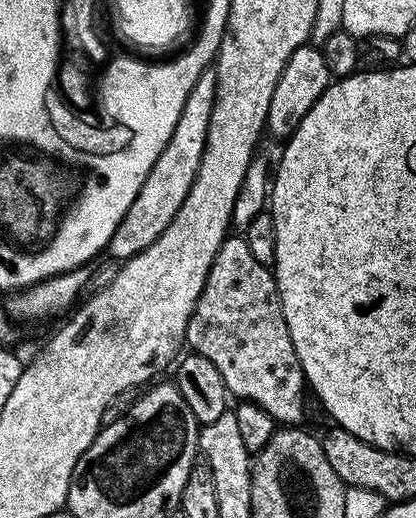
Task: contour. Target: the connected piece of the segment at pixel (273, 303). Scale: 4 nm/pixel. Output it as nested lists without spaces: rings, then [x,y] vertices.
[[[227,236],[212,260],[208,280],[188,320],[185,345],[216,364],[231,395],[258,405],[286,428],[294,428],[306,414],[308,387],[288,324],[284,320],[278,281],[271,267],[252,256],[245,237]]]

